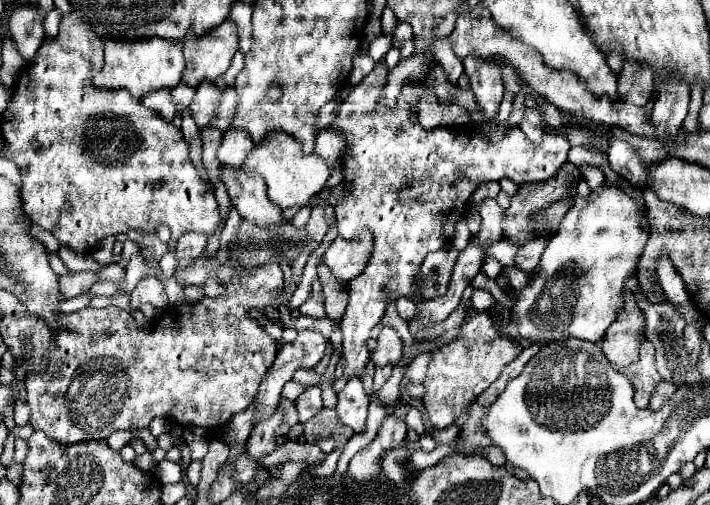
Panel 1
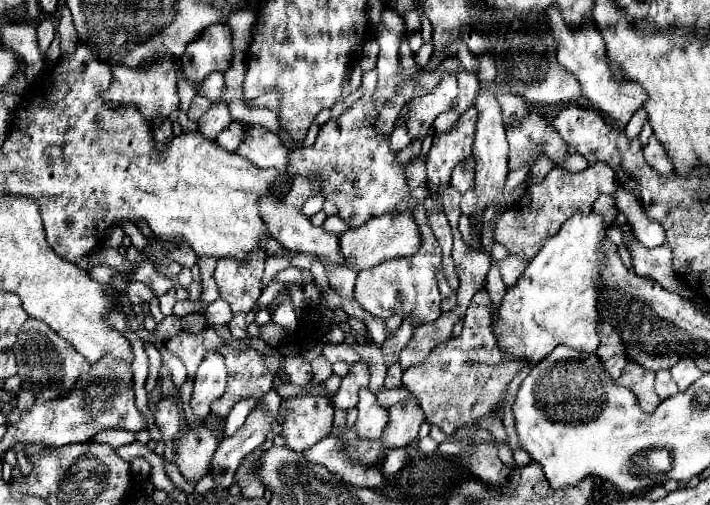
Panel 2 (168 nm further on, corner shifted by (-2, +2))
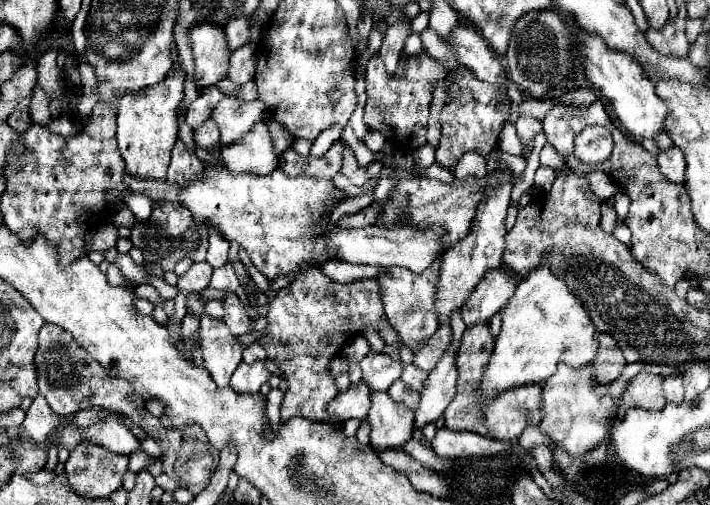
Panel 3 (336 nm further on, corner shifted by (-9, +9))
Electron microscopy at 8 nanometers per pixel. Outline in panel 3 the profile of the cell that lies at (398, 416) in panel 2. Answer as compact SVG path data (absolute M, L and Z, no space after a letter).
M455 311L455 315L451 315L451 331L453 331L451 345L447 347L447 351L441 357L441 361L437 363L437 367L429 373L427 383L421 391L421 403L415 411L415 427L417 429L421 429L423 425L427 425L431 421L437 421L457 393L455 357L457 357L461 337L465 331L465 323L463 323L459 311Z

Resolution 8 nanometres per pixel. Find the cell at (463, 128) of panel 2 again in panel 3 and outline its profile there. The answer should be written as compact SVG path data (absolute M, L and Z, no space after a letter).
M457 67L455 71L449 73L447 91L454 83L459 86L459 97L455 99L448 96L439 117L441 143L437 149L437 165L445 167L445 169L455 167L457 161L461 159L461 155L467 151L477 151L479 155L489 155L497 147L503 123L510 117L509 110L499 109L500 103L511 103L511 99L503 87L478 80L465 67Z

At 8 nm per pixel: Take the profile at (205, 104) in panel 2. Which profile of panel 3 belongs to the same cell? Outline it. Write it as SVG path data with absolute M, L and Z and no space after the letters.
M207 87L207 91L201 91L199 97L187 109L187 125L193 131L199 129L203 125L203 121L209 119L213 107L219 103L221 97L223 97L223 93L219 91L219 87Z

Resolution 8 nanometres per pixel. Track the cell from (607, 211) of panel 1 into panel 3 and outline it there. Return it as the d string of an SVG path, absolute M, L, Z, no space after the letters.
M547 263L531 271L519 285L509 303L501 309L501 333L495 339L495 349L481 377L481 389L487 395L497 395L519 385L541 385L559 363L573 369L591 365L597 353L595 325L579 299L567 291L563 279L555 277Z

